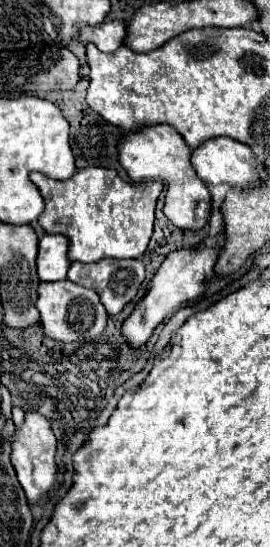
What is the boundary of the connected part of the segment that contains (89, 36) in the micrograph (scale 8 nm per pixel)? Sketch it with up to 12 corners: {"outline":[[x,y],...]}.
{"outline":[[124,21],[82,27],[80,41],[112,53],[122,47]]}

